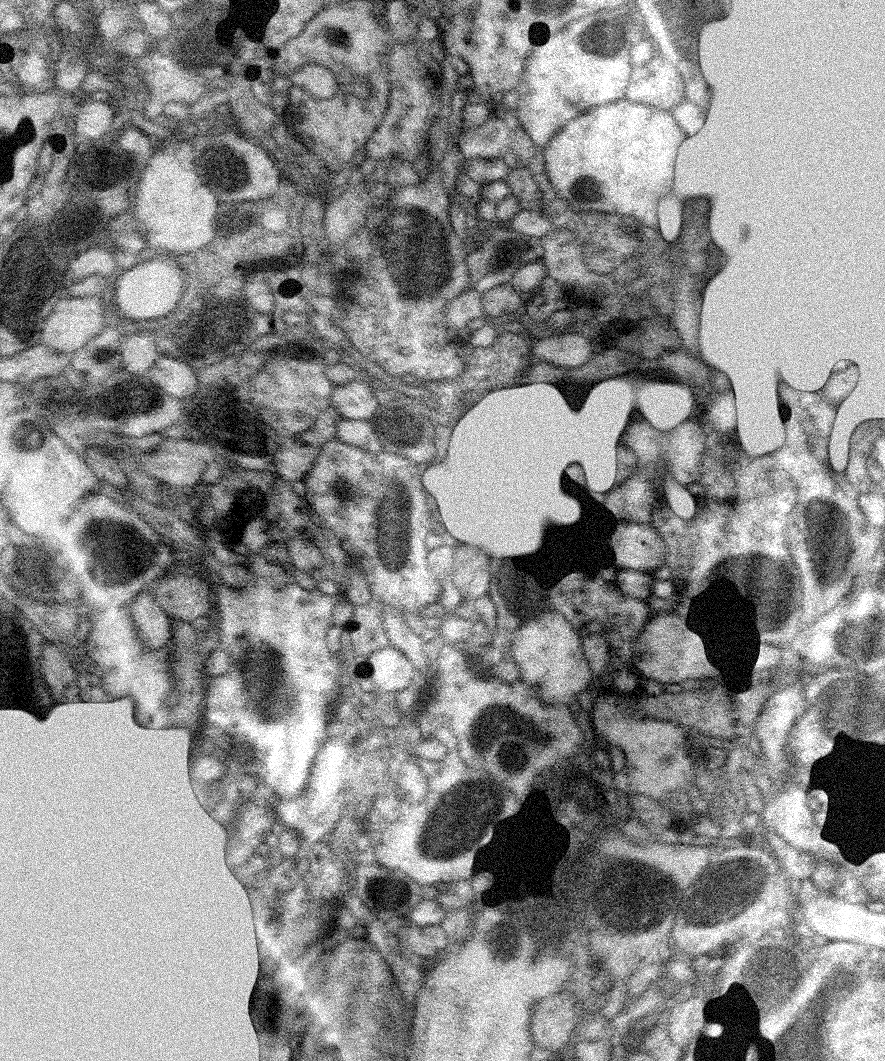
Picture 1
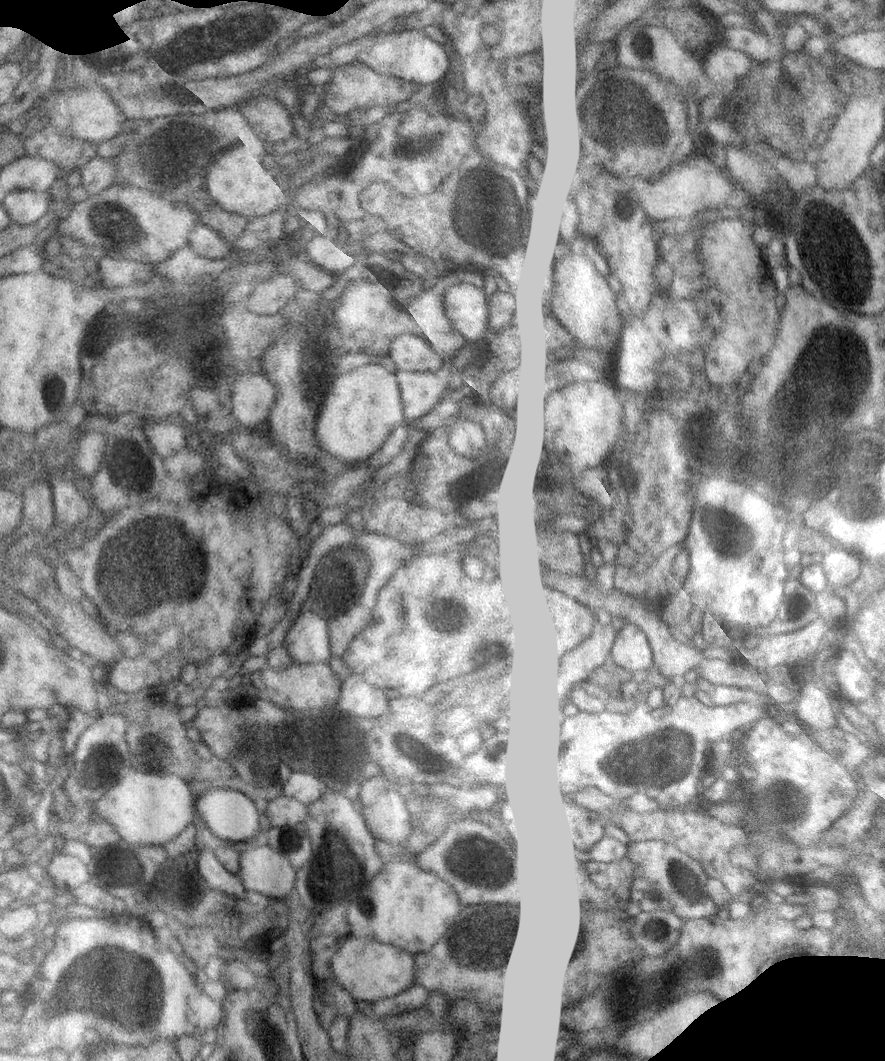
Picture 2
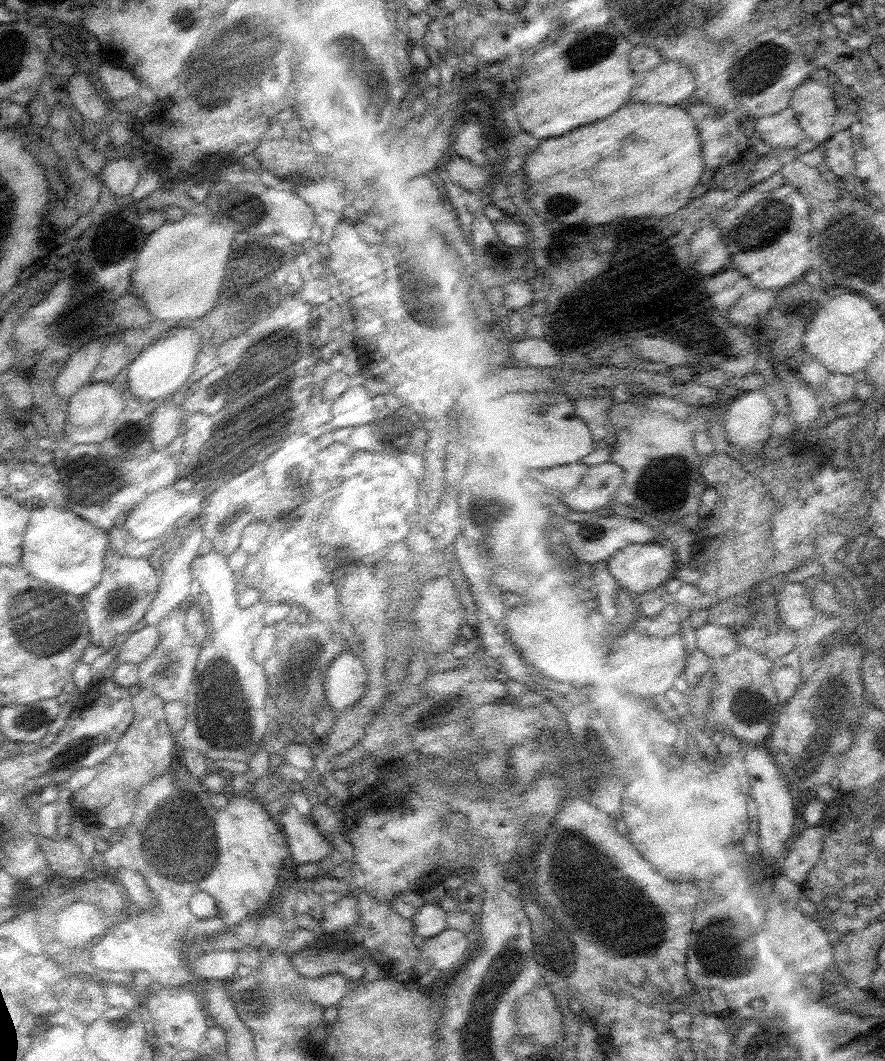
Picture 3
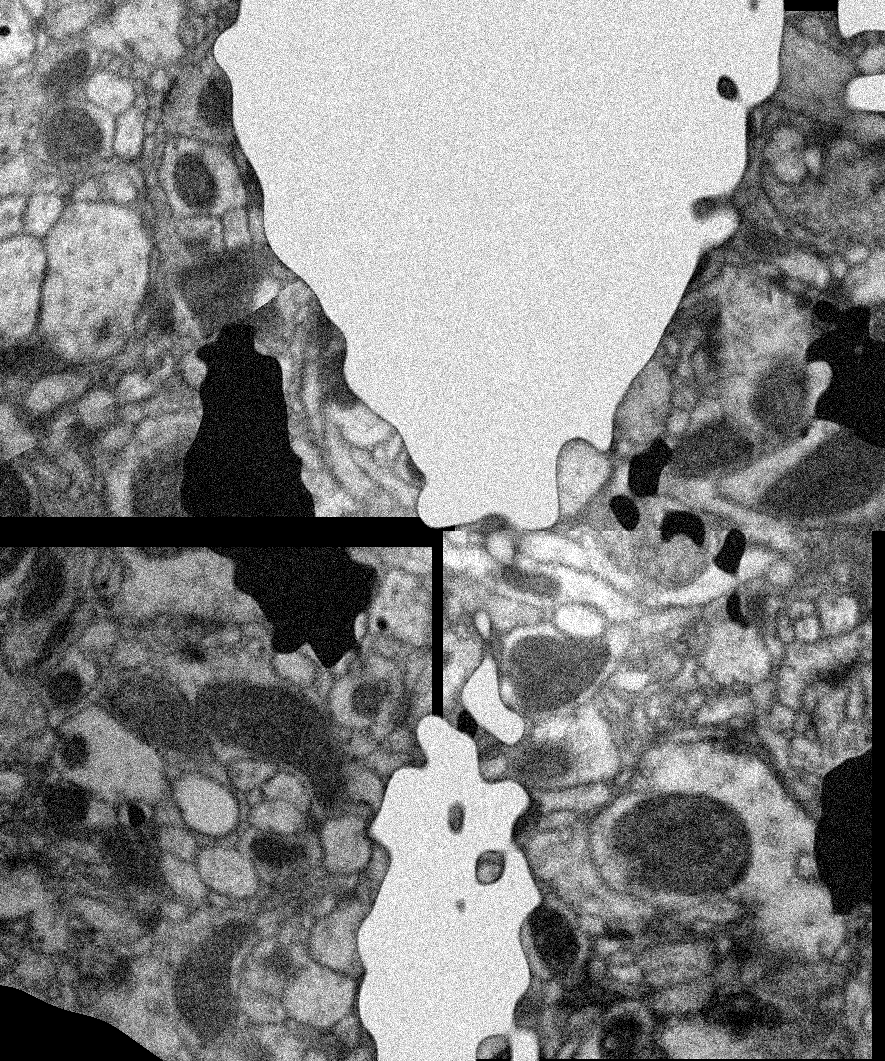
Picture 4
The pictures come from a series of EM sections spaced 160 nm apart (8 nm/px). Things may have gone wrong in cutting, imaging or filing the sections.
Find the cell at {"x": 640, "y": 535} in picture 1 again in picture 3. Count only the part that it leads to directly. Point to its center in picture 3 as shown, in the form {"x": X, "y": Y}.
{"x": 643, "y": 567}

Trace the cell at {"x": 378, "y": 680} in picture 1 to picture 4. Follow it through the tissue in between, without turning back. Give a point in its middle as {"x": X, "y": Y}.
{"x": 579, "y": 621}

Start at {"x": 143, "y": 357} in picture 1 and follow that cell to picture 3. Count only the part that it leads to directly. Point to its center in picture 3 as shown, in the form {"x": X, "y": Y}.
{"x": 166, "y": 423}

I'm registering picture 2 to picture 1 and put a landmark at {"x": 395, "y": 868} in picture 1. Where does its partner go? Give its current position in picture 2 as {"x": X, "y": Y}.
{"x": 773, "y": 603}

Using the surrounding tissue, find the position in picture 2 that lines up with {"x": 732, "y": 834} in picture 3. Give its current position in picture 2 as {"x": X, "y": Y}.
{"x": 747, "y": 233}

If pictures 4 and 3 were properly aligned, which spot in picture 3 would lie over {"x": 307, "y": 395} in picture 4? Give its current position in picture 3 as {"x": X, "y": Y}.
{"x": 510, "y": 373}

